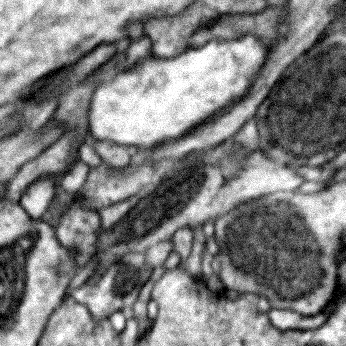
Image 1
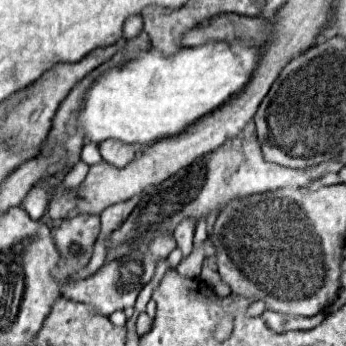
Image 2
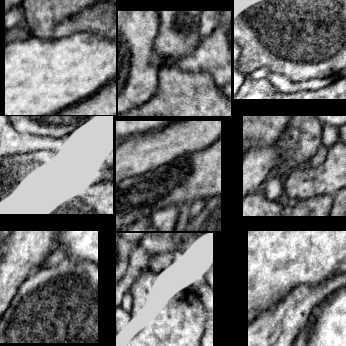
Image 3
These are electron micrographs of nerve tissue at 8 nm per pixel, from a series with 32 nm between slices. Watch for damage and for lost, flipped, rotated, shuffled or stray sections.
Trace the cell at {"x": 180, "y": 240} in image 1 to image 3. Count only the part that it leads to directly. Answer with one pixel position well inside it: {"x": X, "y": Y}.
{"x": 165, "y": 223}

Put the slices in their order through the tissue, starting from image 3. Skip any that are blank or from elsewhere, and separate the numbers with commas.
3, 2, 1

